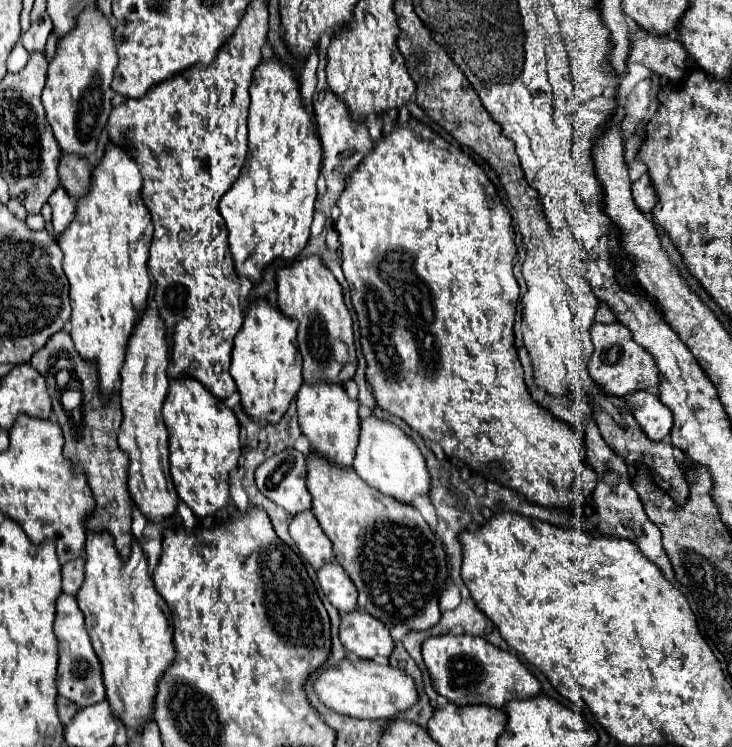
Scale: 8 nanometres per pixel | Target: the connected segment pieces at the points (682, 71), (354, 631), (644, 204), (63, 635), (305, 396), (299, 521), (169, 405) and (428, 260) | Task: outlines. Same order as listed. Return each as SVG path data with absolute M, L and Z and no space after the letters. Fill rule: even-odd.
M639 30L631 38L629 62L639 62L671 82L681 82L689 72L687 52L679 40L671 40L669 36L651 36L645 30Z
M365 610L341 612L339 616L341 616L339 640L345 646L347 658L350 660L389 658L393 650L393 640L381 620L373 618Z
M643 174L643 176L631 186L631 190L633 190L633 198L635 198L637 208L639 208L643 214L649 214L649 212L653 210L653 206L657 204L657 194L655 194L655 188L653 188L649 176Z
M61 594L57 598L57 612L55 612L55 624L53 624L57 642L59 642L59 664L57 664L57 692L65 696L67 700L79 704L79 708L91 706L95 702L105 700L105 686L103 686L103 674L99 658L93 652L89 634L83 626L83 614L77 606L75 596Z
M303 384L297 392L297 416L311 450L339 466L351 466L359 440L359 402L351 400L339 384Z
M301 512L293 516L289 522L289 534L295 540L299 552L309 560L313 568L321 568L323 564L331 562L333 558L331 542L317 524L313 512Z
M183 376L169 380L169 392L163 404L163 422L169 432L171 478L179 498L195 516L215 516L215 512L229 504L229 472L237 468L241 456L235 414L199 380Z
M409 118L407 126L395 122L391 132L383 132L383 138L375 142L373 152L365 156L361 168L355 168L353 176L349 176L349 184L345 184L345 192L341 192L337 206L341 214L335 222L335 228L339 232L343 272L351 286L351 302L361 326L361 350L367 360L367 382L373 388L379 408L405 420L425 440L439 442L447 456L455 456L459 462L483 474L487 480L499 482L515 492L521 492L529 502L541 506L557 506L570 511L575 503L585 505L597 484L597 474L585 462L583 436L575 428L557 422L557 418L553 418L551 412L537 406L523 380L523 368L513 346L513 318L519 300L519 284L513 276L513 260L517 256L515 230L509 210L499 200L497 188L487 178L483 168L473 158L469 158L469 154L437 136L427 124Z

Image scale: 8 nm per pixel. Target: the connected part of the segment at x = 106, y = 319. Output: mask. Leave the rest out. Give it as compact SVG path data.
M107 142L101 162L91 172L91 186L85 196L77 200L75 220L59 236L57 244L63 250L63 270L69 280L69 298L71 298L71 338L77 352L85 360L95 360L99 370L99 388L109 396L119 388L119 372L125 358L125 346L129 332L133 332L135 320L145 310L149 300L149 244L153 236L151 214L141 200L141 172L133 156L119 144Z

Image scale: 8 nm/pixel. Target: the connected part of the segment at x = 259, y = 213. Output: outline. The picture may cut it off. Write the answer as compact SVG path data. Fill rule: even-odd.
M277 56L255 68L249 92L249 152L241 176L221 198L219 212L229 230L237 274L259 282L267 264L275 258L295 258L309 240L323 150L313 114L303 104L299 80Z

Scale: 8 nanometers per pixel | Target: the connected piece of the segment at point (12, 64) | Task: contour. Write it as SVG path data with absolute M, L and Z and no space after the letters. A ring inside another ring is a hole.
M19 41L9 55L7 59L7 71L10 73L17 73L19 70L23 70L25 62L29 60L29 52L25 50L21 41Z

